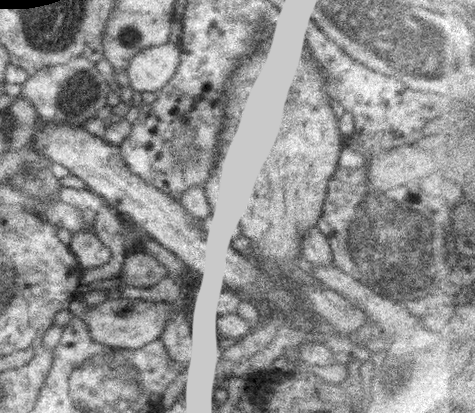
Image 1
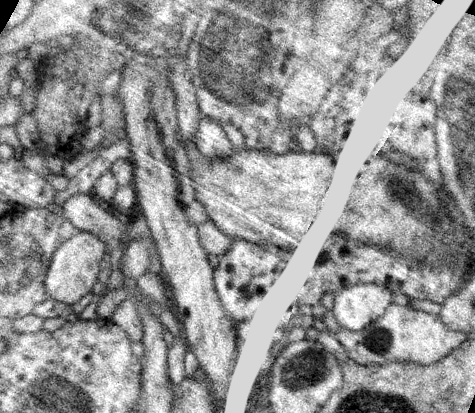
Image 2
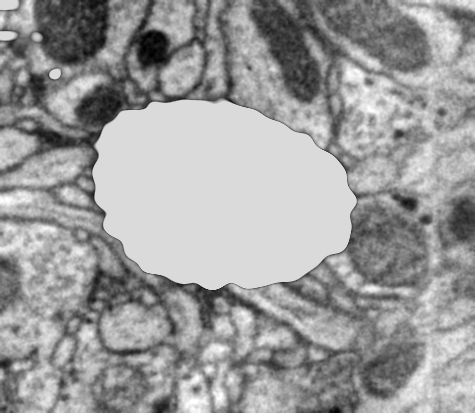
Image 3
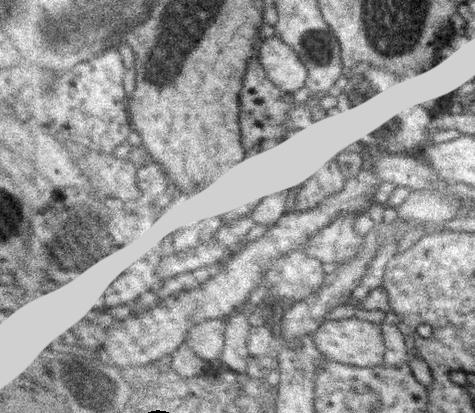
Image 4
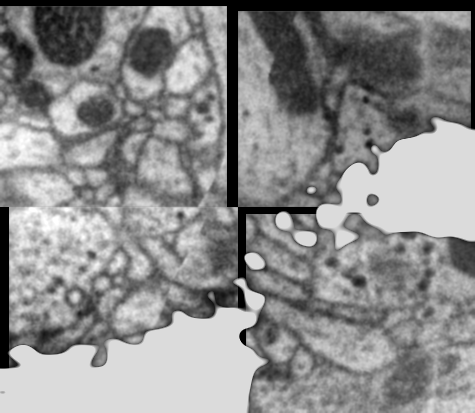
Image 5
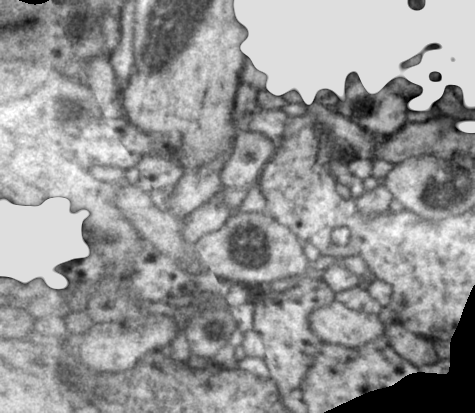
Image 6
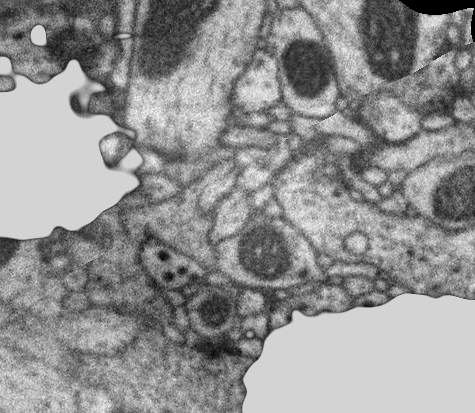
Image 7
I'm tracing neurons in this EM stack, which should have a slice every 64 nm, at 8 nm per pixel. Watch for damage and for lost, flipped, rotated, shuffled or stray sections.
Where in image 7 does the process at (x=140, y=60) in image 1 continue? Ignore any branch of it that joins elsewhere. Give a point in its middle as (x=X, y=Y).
(x=259, y=90)

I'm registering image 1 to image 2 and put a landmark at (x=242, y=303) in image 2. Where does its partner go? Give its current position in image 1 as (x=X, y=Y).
(x=146, y=150)

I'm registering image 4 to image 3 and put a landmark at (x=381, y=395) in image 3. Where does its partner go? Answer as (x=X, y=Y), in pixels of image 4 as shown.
(x=105, y=412)

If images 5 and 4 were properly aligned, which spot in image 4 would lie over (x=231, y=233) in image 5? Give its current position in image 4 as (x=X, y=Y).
(x=254, y=245)

